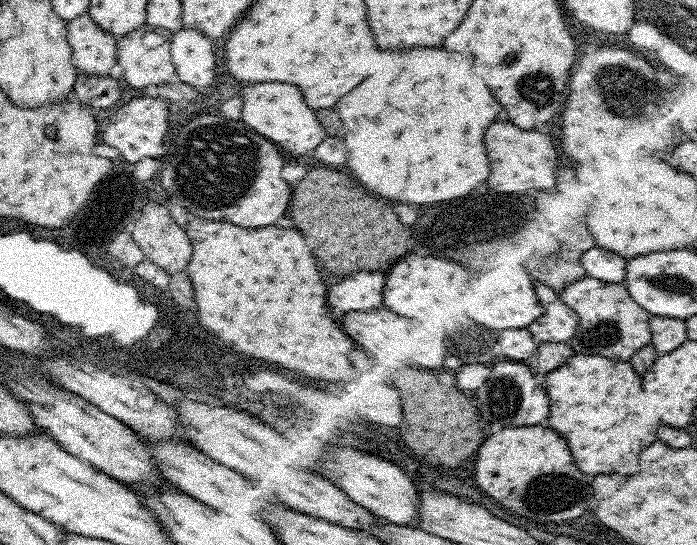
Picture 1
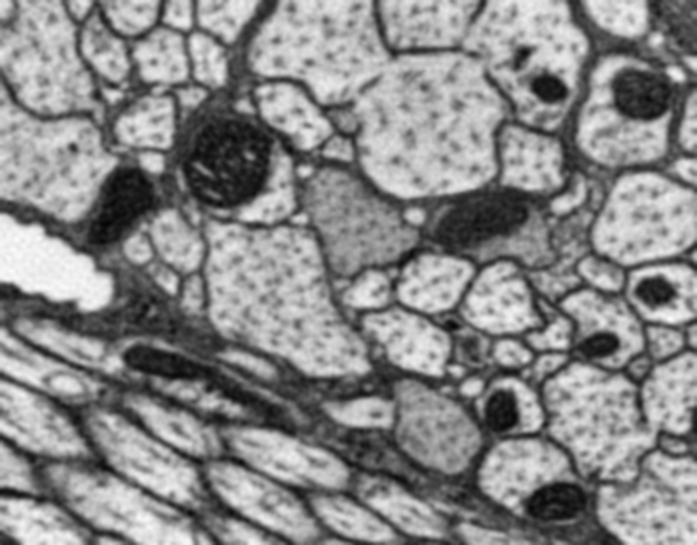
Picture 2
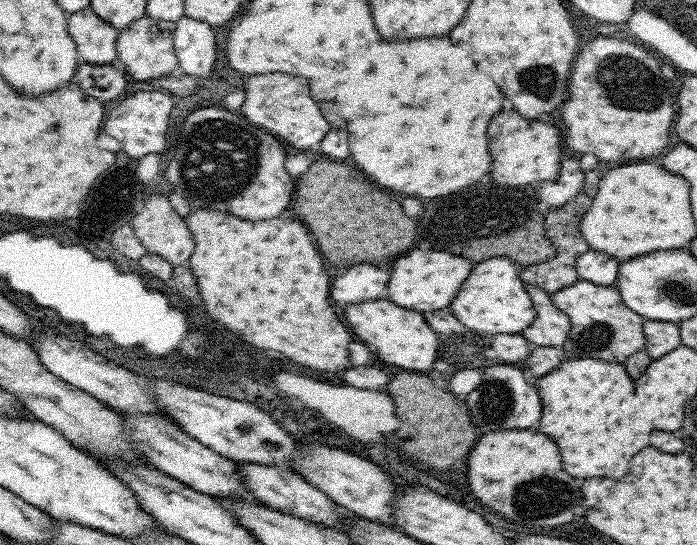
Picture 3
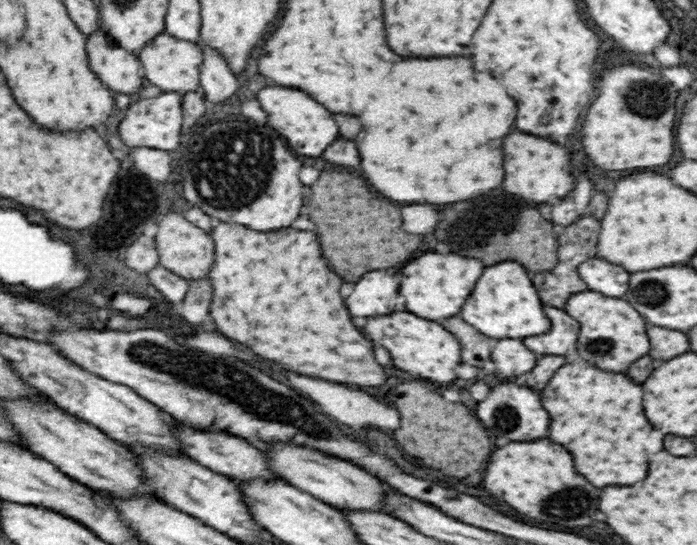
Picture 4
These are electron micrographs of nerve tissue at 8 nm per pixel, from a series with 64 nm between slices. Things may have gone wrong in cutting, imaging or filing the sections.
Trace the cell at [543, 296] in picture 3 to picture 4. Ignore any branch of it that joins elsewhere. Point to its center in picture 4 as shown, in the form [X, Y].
[562, 341]

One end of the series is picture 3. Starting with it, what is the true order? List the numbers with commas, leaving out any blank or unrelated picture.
3, 1, 2, 4

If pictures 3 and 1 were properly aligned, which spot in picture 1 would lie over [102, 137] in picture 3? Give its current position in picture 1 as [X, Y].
[96, 143]

